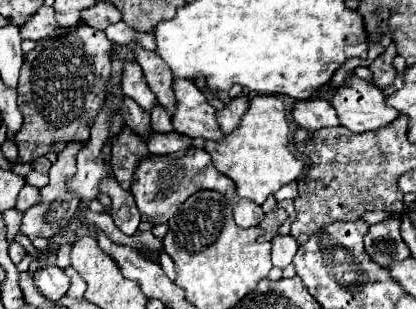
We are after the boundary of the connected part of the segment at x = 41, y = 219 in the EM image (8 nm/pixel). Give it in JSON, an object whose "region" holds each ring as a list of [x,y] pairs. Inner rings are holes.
{"region":[[[69,144],[65,150],[61,150],[57,154],[57,162],[49,170],[49,184],[39,190],[41,200],[35,206],[31,206],[29,210],[23,212],[21,234],[25,234],[27,238],[43,236],[43,238],[49,240],[51,236],[55,236],[75,216],[75,212],[77,212],[77,196],[73,196],[71,192],[65,192],[65,176],[73,176],[73,172],[75,172],[77,148],[81,148],[81,144]]]}

